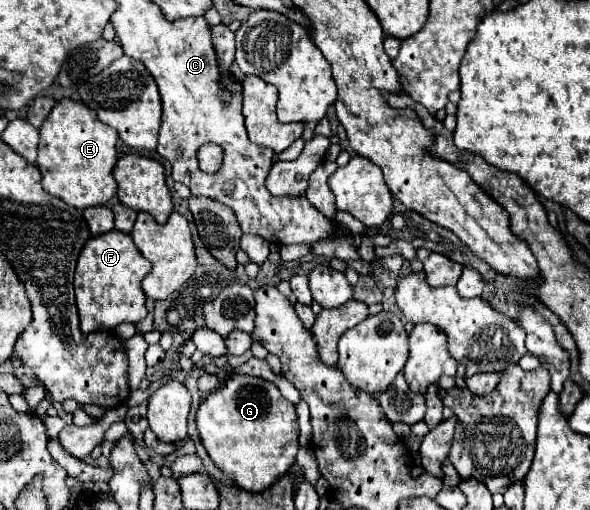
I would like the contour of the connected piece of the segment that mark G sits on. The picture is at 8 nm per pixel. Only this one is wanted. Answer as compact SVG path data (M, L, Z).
M235 373L207 395L197 411L197 429L203 447L225 479L251 493L261 493L283 477L299 451L295 405L273 383L251 375Z

